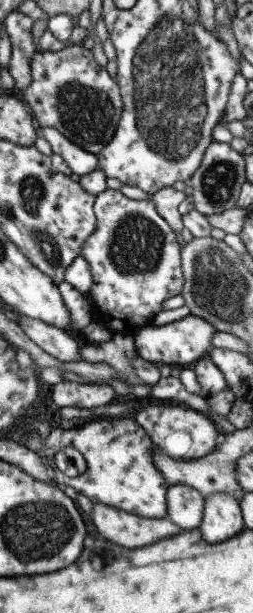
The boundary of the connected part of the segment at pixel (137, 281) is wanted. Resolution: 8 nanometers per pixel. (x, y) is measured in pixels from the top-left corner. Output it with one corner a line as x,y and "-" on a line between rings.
105,189
96,196
94,202
94,213
97,219
96,229
86,238
86,242
80,248
80,255
86,260
91,271
93,284
91,285
90,296
88,299
93,303
96,312
96,320
104,323
113,334
134,334
133,331
138,332
141,328
146,328
151,324
151,320
163,311
163,302
168,298
173,298
177,294
181,294
184,285
184,274
182,269
182,258
180,255
182,241
180,236
173,232
173,229
167,224
167,221
159,216
154,202
151,200
134,200
123,195
120,190

